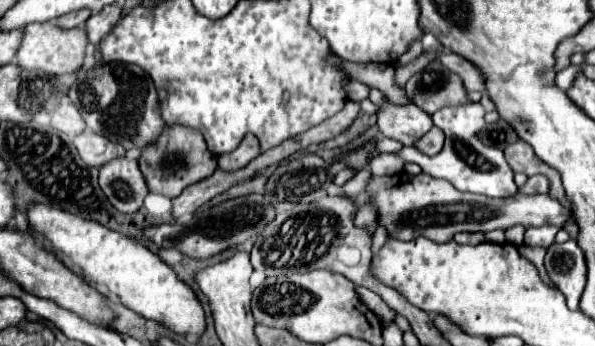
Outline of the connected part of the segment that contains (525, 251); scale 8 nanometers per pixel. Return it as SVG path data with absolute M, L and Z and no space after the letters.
M519 246L517 248L529 262L533 262L535 264L535 268L539 270L539 276L541 276L541 280L543 282L547 282L547 284L551 284L551 280L549 280L549 276L547 276L547 272L545 272L545 266L543 266L543 256L545 256L545 250L543 248L531 248L531 246Z

